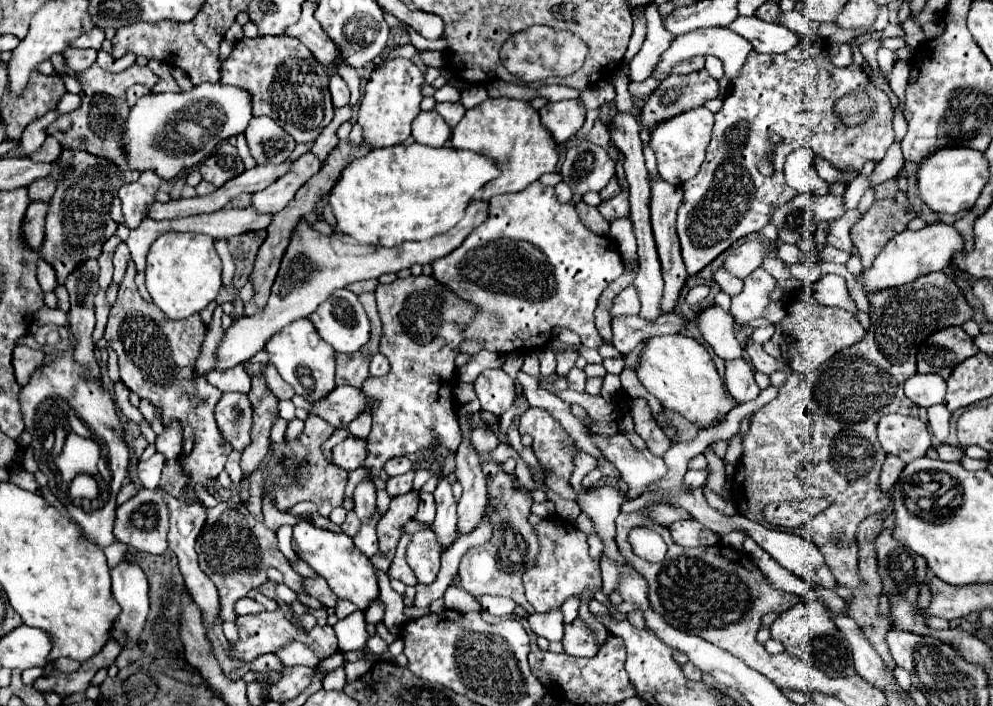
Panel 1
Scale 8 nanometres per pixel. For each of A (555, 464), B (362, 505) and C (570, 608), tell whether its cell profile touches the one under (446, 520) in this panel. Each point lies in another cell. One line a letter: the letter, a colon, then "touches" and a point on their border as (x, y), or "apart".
A: apart
B: apart
C: apart

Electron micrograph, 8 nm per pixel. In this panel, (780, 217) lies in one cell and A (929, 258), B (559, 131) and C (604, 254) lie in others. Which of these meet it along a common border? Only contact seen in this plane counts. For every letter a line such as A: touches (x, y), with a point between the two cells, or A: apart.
A: apart
B: apart
C: apart

